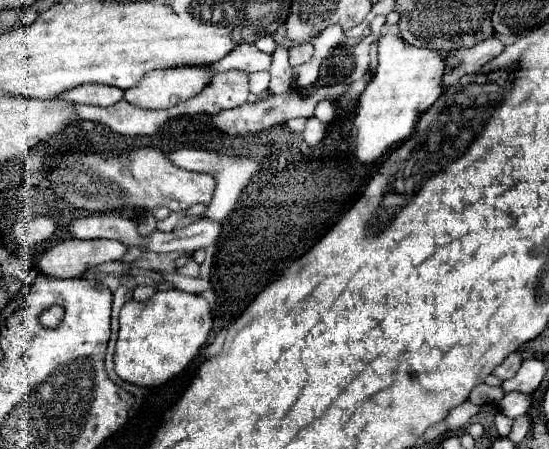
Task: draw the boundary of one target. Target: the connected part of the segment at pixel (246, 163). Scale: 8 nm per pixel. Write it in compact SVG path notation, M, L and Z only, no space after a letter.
M182 148L170 154L170 160L186 170L196 170L196 172L206 172L206 174L214 174L216 180L216 192L212 202L208 204L208 210L204 212L204 216L214 218L214 220L224 220L232 208L236 206L240 194L244 192L244 188L248 186L248 182L260 172L262 164L252 160L252 158L234 158L234 156L224 156L224 154L216 154L216 152L208 152L208 150L194 150L194 148Z

